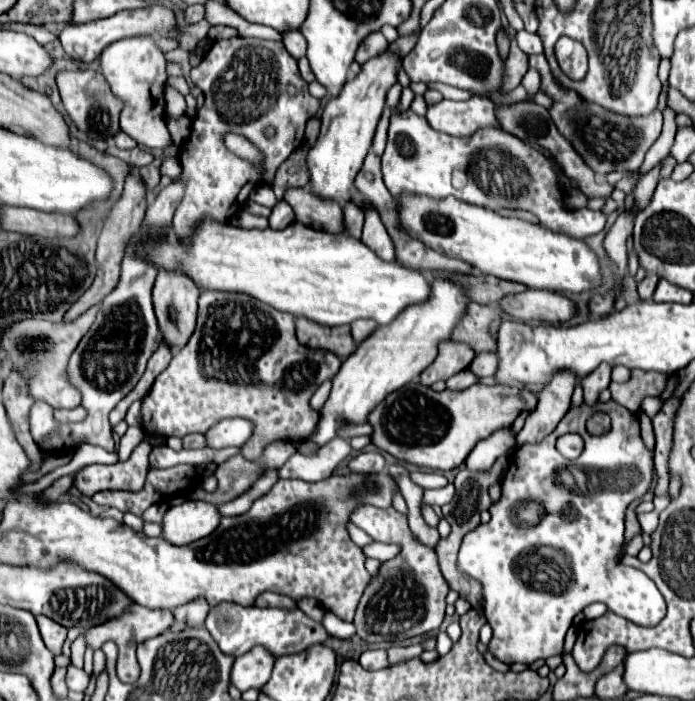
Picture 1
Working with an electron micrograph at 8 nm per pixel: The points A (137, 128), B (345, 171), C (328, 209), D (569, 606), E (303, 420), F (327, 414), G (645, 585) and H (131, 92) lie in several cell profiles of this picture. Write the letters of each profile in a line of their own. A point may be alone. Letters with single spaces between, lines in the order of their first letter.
A H
B
C
D G
E
F

